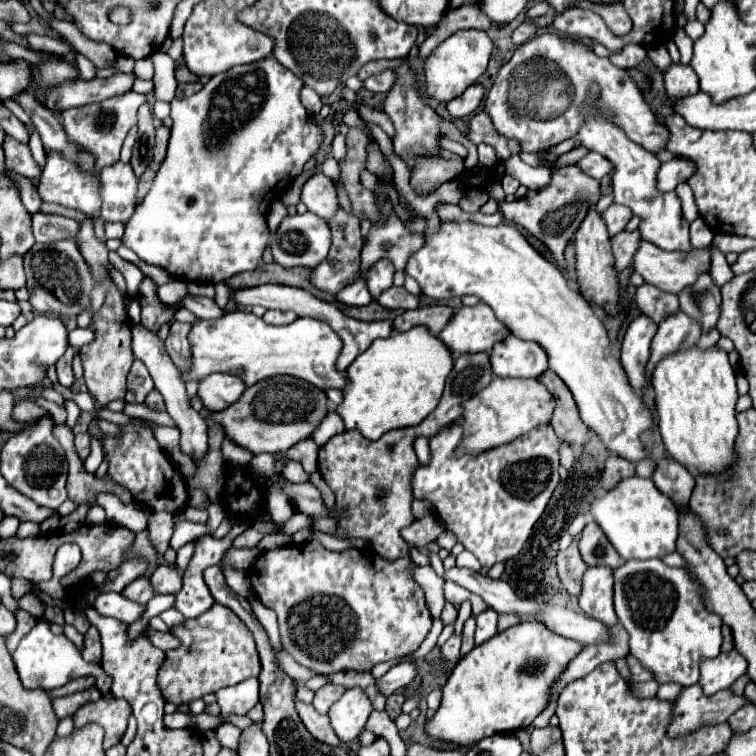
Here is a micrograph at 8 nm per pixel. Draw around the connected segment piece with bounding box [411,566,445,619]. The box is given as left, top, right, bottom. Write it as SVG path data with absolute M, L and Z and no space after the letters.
M415 566L411 570L413 580L423 588L425 592L425 600L429 610L431 610L432 618L439 618L441 616L442 607L445 604L443 585L444 580L440 578L431 566Z

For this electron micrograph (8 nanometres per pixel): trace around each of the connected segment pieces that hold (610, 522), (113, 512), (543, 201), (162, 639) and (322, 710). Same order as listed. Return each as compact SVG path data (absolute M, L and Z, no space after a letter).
M639 476L625 478L623 482L619 482L615 486L615 490L609 490L605 496L597 498L591 504L591 516L603 528L603 532L609 538L609 542L615 546L615 550L625 560L631 560L631 558L637 558L637 560L663 558L663 556L667 556L667 554L677 550L677 536L679 536L679 514L677 514L677 508L663 492L657 490L653 480L649 480L649 478L639 478Z
M97 494L97 504L105 508L109 524L125 526L135 534L147 528L147 518L151 512L145 506L135 502L123 504L119 498L115 498L115 494Z
M567 164L561 168L551 168L549 186L541 188L535 196L505 202L505 194L503 194L501 186L491 186L489 194L499 202L499 206L501 206L501 210L503 210L503 214L509 223L521 226L529 234L539 238L549 248L557 266L567 272L563 250L565 250L567 242L573 238L573 234L577 232L583 218L587 216L587 210L601 198L601 182L587 176L577 164Z
M149 628L149 638L151 638L151 642L155 644L155 646L159 646L159 648L163 648L163 650L173 650L173 648L177 648L181 642L179 642L179 638L175 638L173 634L169 634L169 632L157 632L157 630L151 630Z
M327 684L323 686L321 690L315 692L315 700L313 700L313 706L319 714L327 714L329 712L329 706L335 704L345 692L345 686L337 686L337 684Z

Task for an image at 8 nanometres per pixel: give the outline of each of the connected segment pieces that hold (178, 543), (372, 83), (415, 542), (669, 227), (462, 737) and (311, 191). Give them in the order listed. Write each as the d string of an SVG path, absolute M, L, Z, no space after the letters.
M183 510L175 512L173 518L175 518L175 532L171 536L171 548L175 548L175 550L179 550L187 542L193 542L193 540L197 540L197 538L201 538L205 534L213 534L205 524L193 524L193 522L189 522L185 518Z
M389 70L365 80L365 88L369 92L375 92L375 94L387 94L387 90L391 90L393 84L395 84L395 74Z
M429 514L429 516L421 518L421 520L415 520L411 526L403 528L401 534L411 546L427 546L429 542L437 540L437 536L443 530L445 530L443 522L439 522L439 518L435 514Z
M583 104L583 124L577 132L577 140L593 152L611 158L615 164L613 172L613 202L629 206L633 214L641 216L639 230L643 238L663 250L691 250L689 244L689 222L683 218L681 202L675 192L655 194L655 174L661 166L657 156L647 154L643 146L631 142L621 126L613 122L609 114L601 114L597 106Z
M521 622L489 638L481 646L475 646L453 668L443 686L441 706L435 716L425 722L425 734L439 742L471 746L497 732L527 728L539 710L543 710L543 704L547 704L545 696L551 678L555 678L581 648L579 642L559 638L539 622Z
M317 172L313 178L307 180L301 192L301 202L307 206L309 212L321 216L325 222L329 222L339 210L335 184L323 172Z

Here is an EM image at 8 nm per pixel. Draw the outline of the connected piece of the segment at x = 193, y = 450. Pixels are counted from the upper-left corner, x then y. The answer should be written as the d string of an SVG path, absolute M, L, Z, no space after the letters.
M135 324L131 330L133 330L133 346L131 346L133 356L135 356L137 360L141 360L141 362L147 366L147 370L149 370L153 382L155 382L155 388L163 394L167 412L169 412L169 416L175 420L175 424L177 424L177 428L179 428L179 432L181 432L181 440L179 440L181 452L187 454L193 462L199 462L199 460L207 454L207 450L209 450L209 438L207 438L207 424L205 424L205 420L189 406L189 398L187 398L187 394L185 394L183 380L179 378L179 370L177 370L177 366L171 362L169 354L165 352L165 346L163 346L163 342L157 338L157 334L147 332L147 328L141 326L141 324Z

